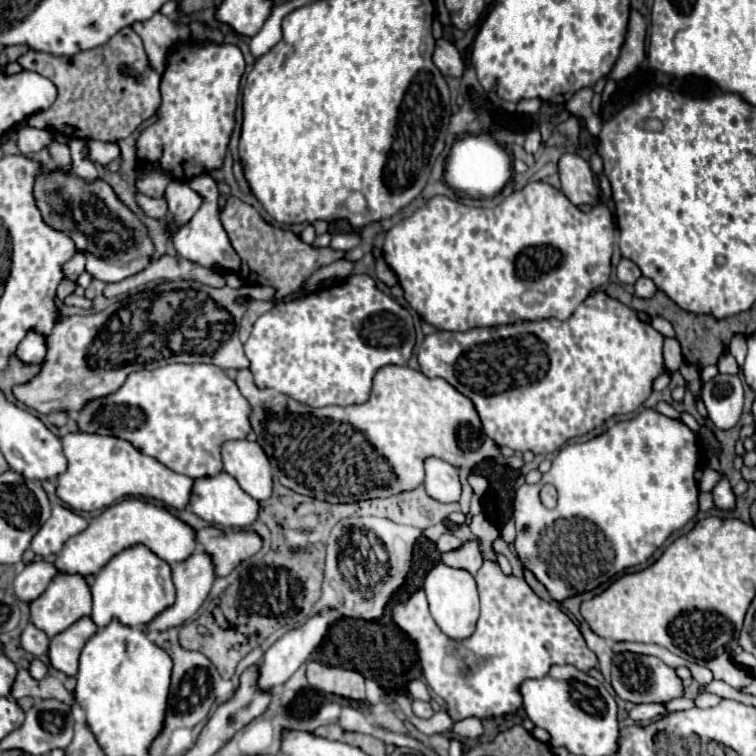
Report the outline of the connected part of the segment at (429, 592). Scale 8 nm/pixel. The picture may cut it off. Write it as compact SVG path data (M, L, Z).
M440 562L428 572L424 580L424 592L434 622L450 640L466 640L474 634L480 608L478 608L478 588L472 574L468 574L466 570L452 570L450 566L444 566Z

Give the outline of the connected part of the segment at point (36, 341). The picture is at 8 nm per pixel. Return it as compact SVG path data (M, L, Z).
M28 330L26 338L18 344L16 354L24 364L42 364L46 358L46 338L36 330Z

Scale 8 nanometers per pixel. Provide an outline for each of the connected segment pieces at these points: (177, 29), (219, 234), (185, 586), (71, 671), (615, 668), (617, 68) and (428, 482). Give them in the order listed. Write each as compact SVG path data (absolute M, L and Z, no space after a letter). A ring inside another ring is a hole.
M156 12L148 22L136 22L132 28L142 38L152 68L160 74L164 72L164 58L168 56L168 48L174 42L190 40L190 28L186 24L174 22L160 12Z
M202 174L188 180L187 184L194 191L201 191L203 202L200 206L200 210L192 216L192 220L182 226L182 228L174 228L172 230L172 238L174 238L174 246L178 250L178 254L186 260L192 260L204 268L210 268L218 274L222 274L226 278L226 284L230 288L240 288L244 286L244 282L240 280L238 276L238 270L240 270L240 256L236 254L236 250L232 248L230 244L230 238L220 222L220 210L218 210L218 186L216 182L208 176L208 174Z
M196 550L188 560L174 564L172 582L176 588L176 600L154 620L150 620L146 624L146 630L162 632L182 626L198 612L214 580L216 576L212 574L212 562L208 562L208 554L200 554L200 550Z
M84 616L78 622L74 622L68 630L56 634L50 640L50 652L48 652L52 666L64 672L66 676L76 676L80 652L88 642L88 638L96 634L96 630L98 630L96 624L88 616Z
M622 652L622 654L614 656L610 684L618 698L632 702L632 704L666 704L674 698L684 696L684 684L678 678L674 668L666 666L662 660L658 660L654 656L632 654L632 652Z
M632 10L630 12L630 22L628 22L626 42L624 42L622 52L620 52L616 64L610 72L612 80L622 80L622 78L630 76L644 62L644 56L646 56L644 40L646 40L646 22L640 16L640 12Z
M428 458L428 462L424 462L424 468L426 468L424 488L434 500L438 502L458 502L460 500L462 484L458 478L458 470L454 466L438 458Z

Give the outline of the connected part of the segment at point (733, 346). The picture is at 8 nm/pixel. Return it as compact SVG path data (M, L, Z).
M736 334L736 336L732 338L728 350L730 350L730 354L736 358L738 366L742 366L742 364L744 364L744 358L746 358L746 336Z

